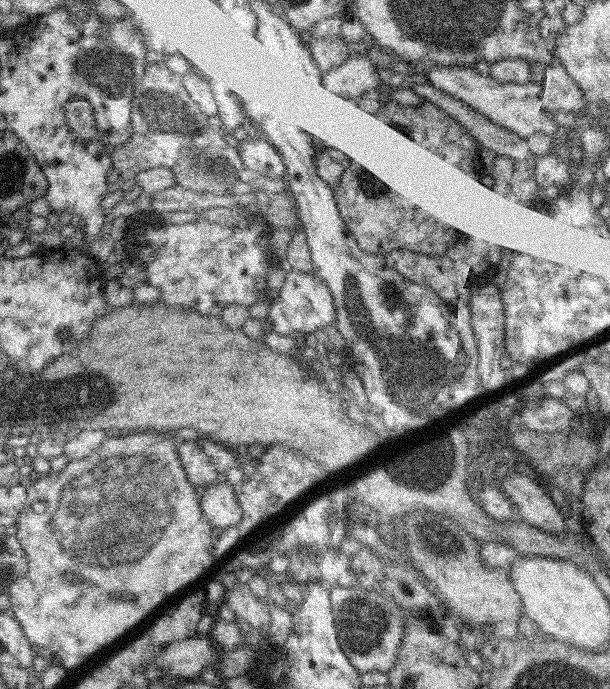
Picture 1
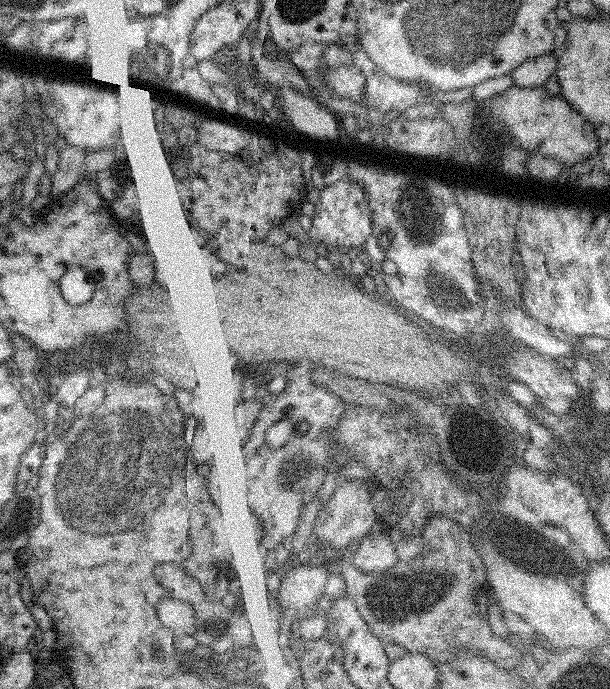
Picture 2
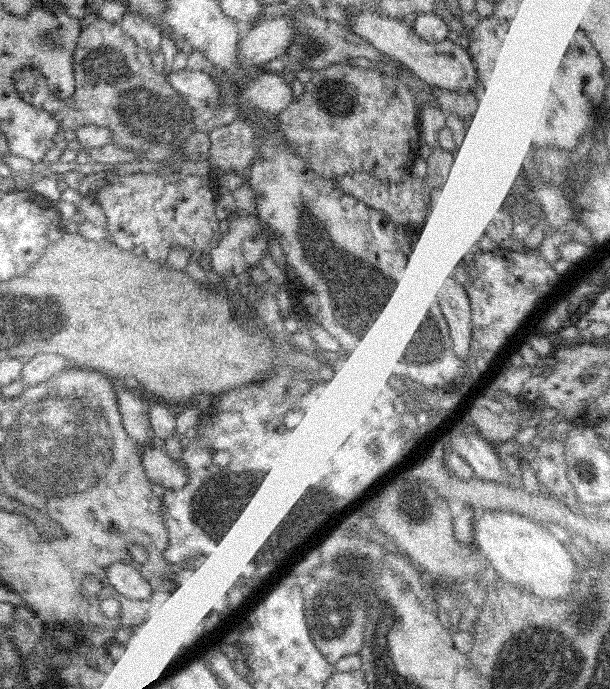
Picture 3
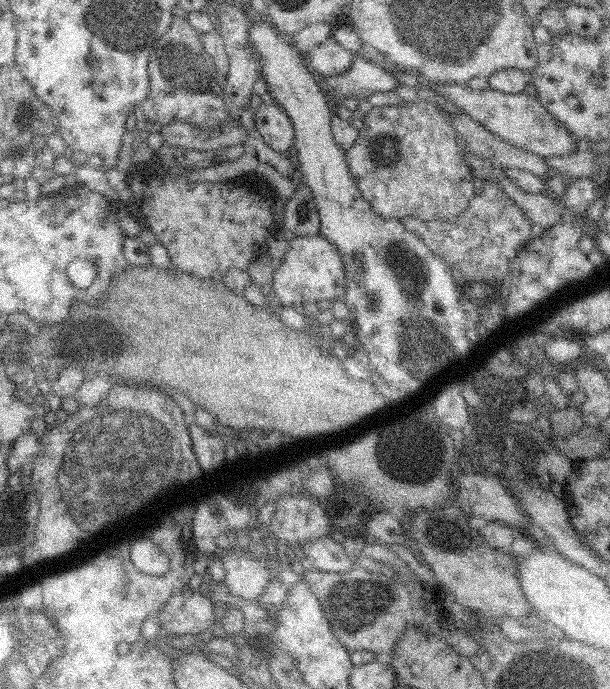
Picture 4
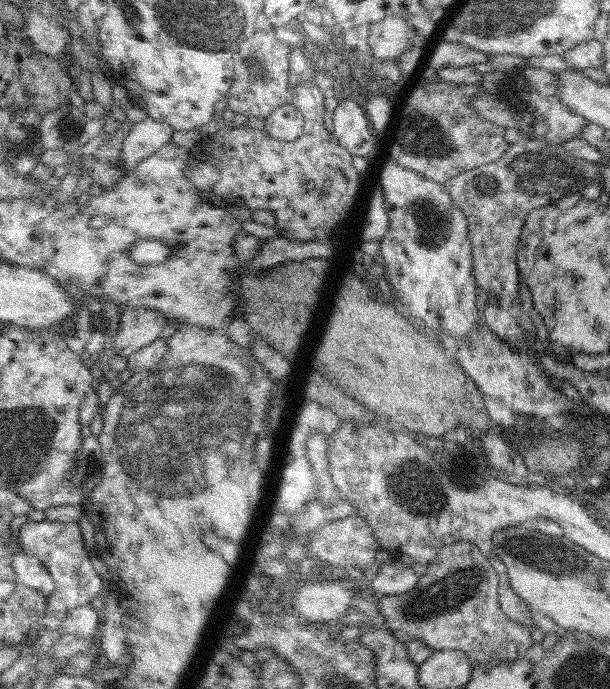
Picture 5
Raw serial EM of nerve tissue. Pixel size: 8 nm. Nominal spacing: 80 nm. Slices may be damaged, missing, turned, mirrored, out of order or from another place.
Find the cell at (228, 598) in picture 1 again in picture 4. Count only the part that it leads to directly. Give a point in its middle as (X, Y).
(245, 576)

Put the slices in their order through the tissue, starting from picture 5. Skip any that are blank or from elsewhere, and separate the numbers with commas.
5, 2, 4, 1, 3

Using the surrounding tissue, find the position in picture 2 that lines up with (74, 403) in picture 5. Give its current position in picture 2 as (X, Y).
(22, 452)

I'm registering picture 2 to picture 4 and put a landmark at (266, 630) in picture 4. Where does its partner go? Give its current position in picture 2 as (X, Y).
(305, 638)

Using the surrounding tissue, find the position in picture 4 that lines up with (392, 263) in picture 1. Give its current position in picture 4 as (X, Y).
(402, 228)

